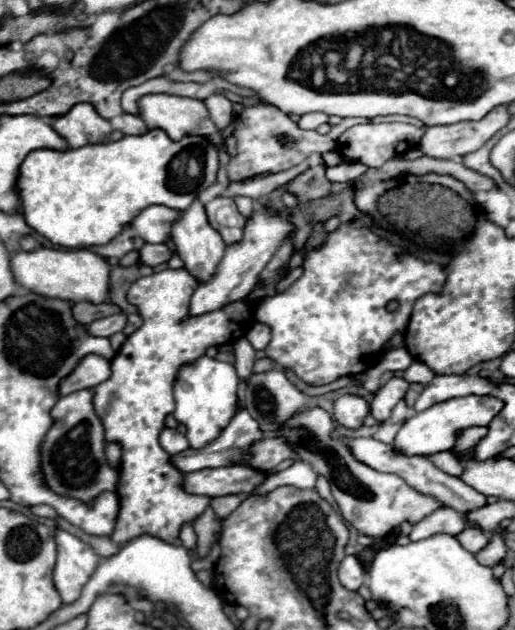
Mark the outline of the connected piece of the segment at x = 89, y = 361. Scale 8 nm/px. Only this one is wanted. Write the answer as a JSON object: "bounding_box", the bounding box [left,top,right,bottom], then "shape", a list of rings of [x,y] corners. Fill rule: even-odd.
{"bounding_box":[57,354,111,396],"shape":[[[87,354],[83,360],[79,360],[79,364],[73,368],[69,376],[61,378],[57,386],[57,394],[67,396],[71,392],[95,388],[97,384],[105,382],[107,376],[111,376],[109,360],[103,360],[101,356],[95,354]]]}

